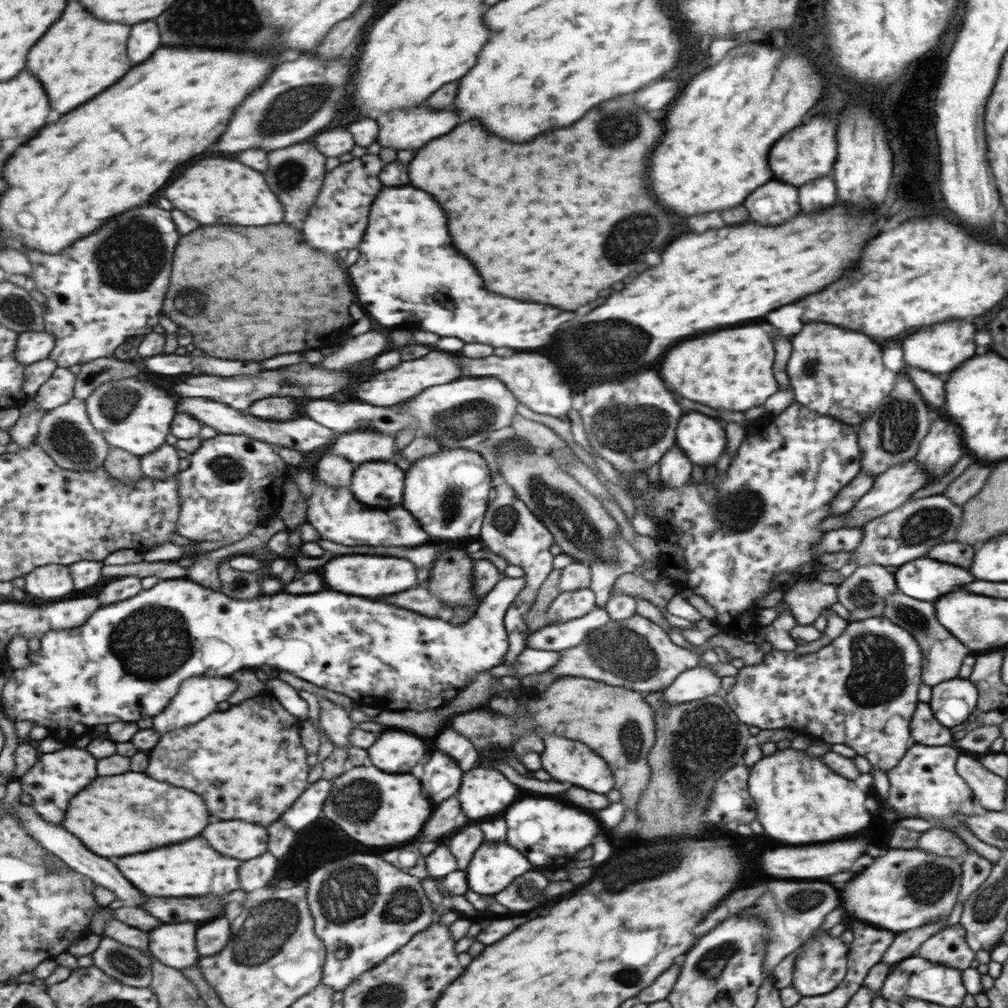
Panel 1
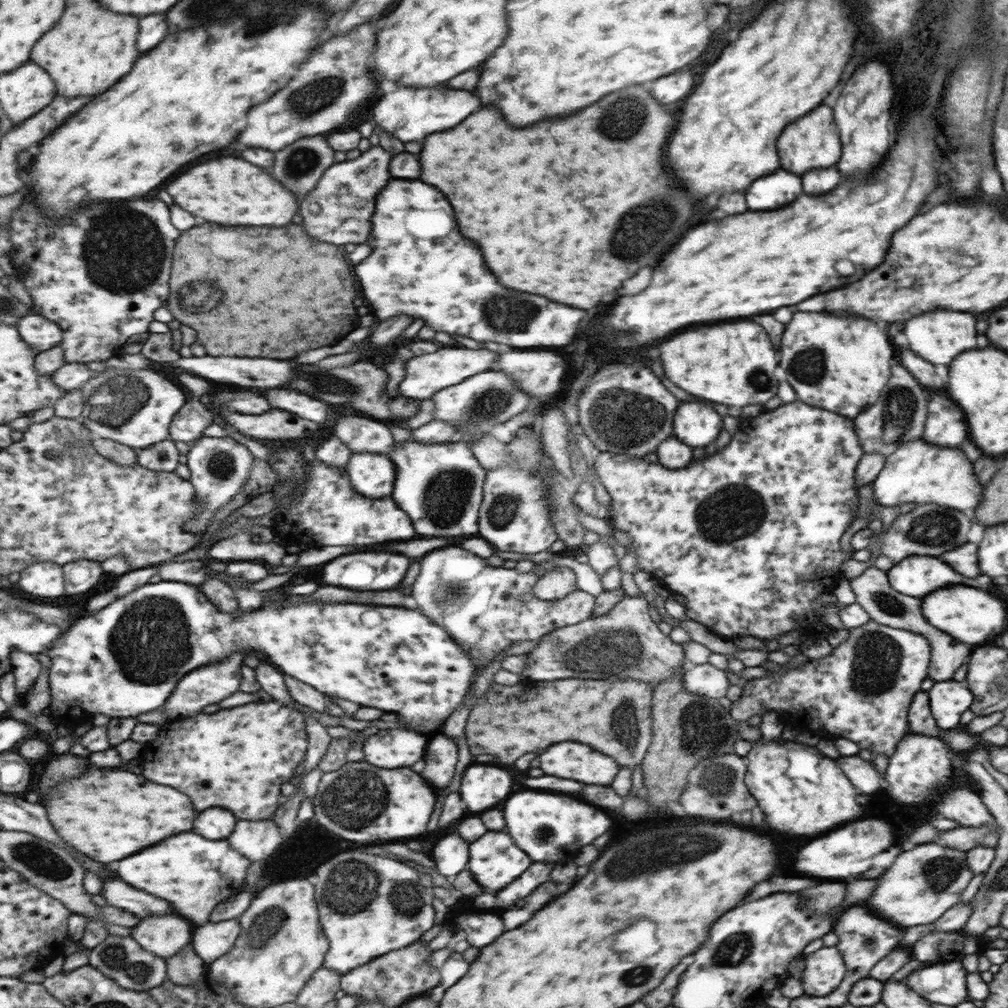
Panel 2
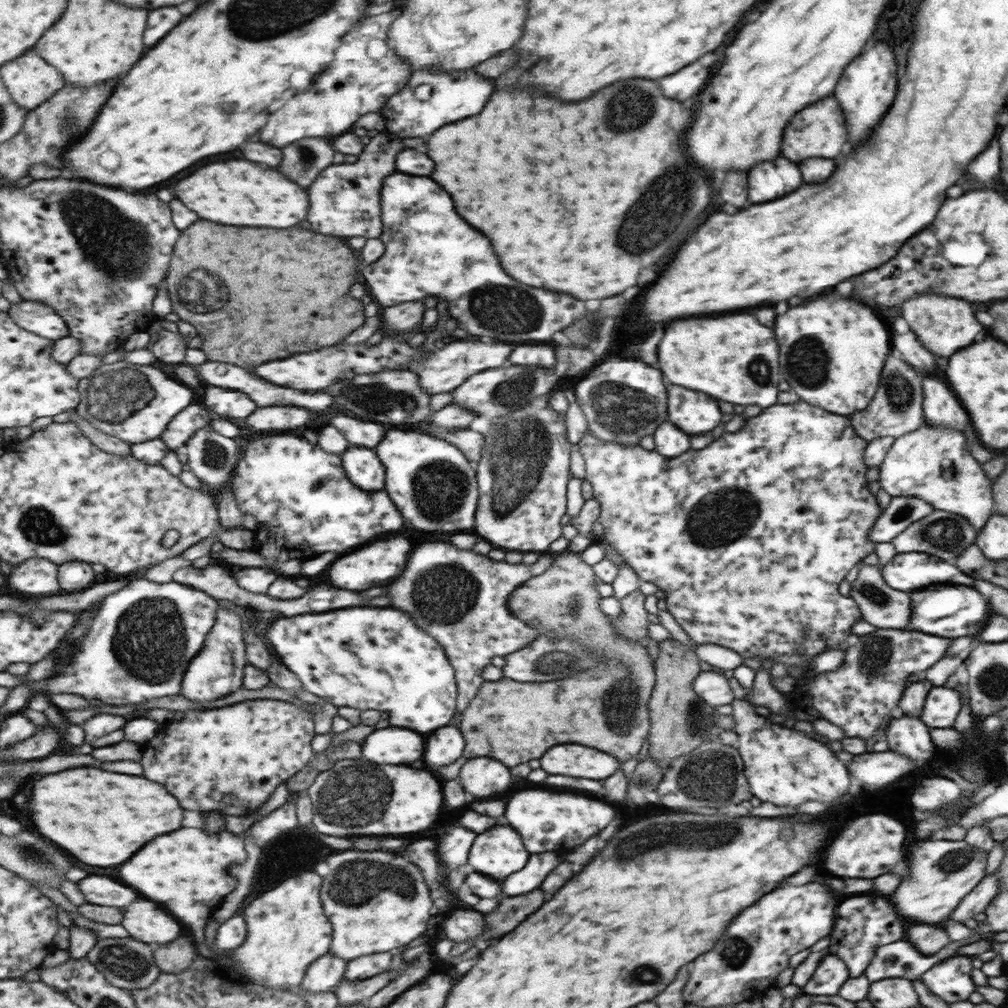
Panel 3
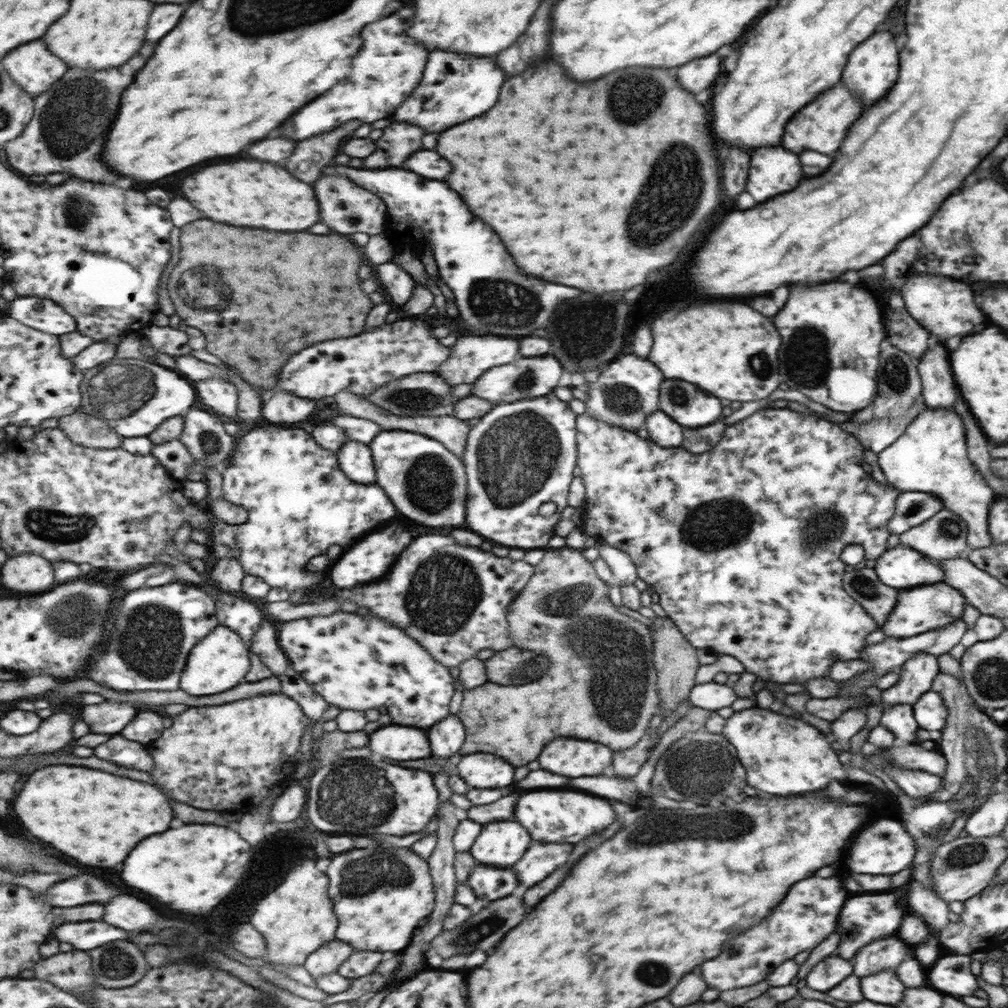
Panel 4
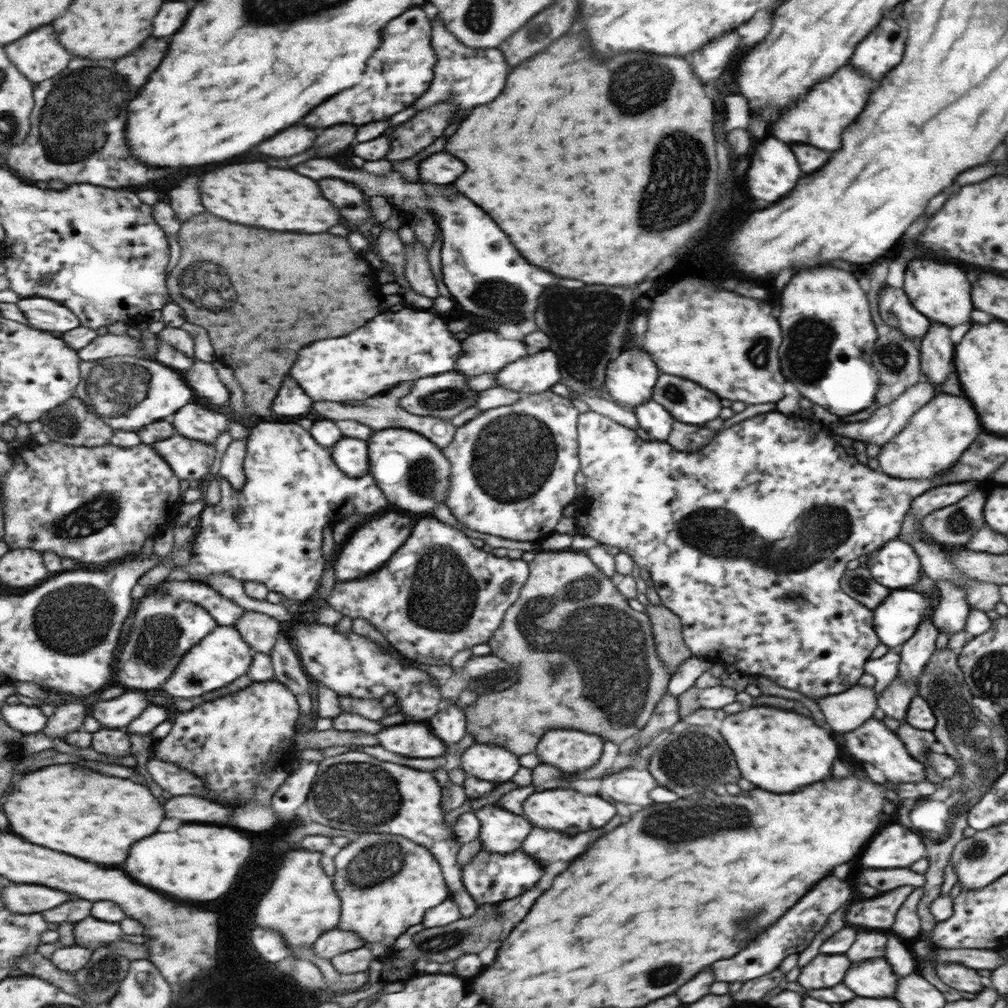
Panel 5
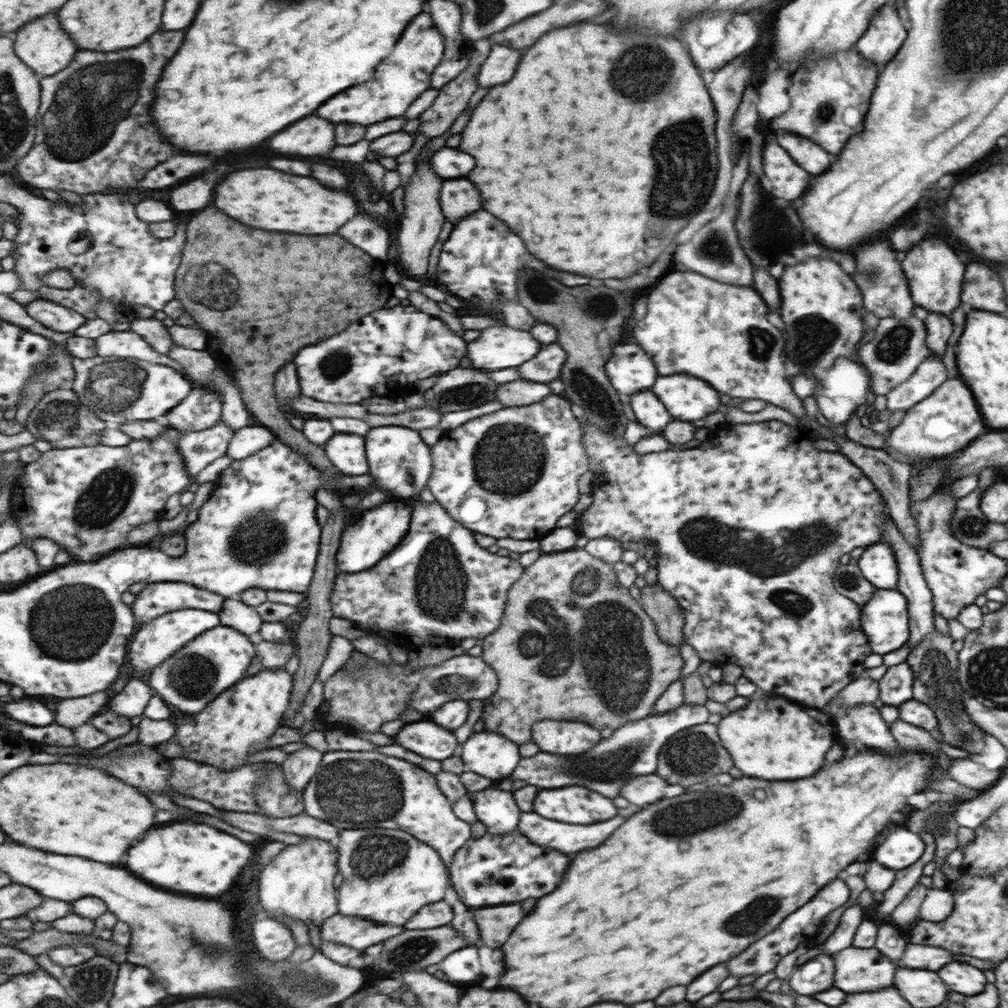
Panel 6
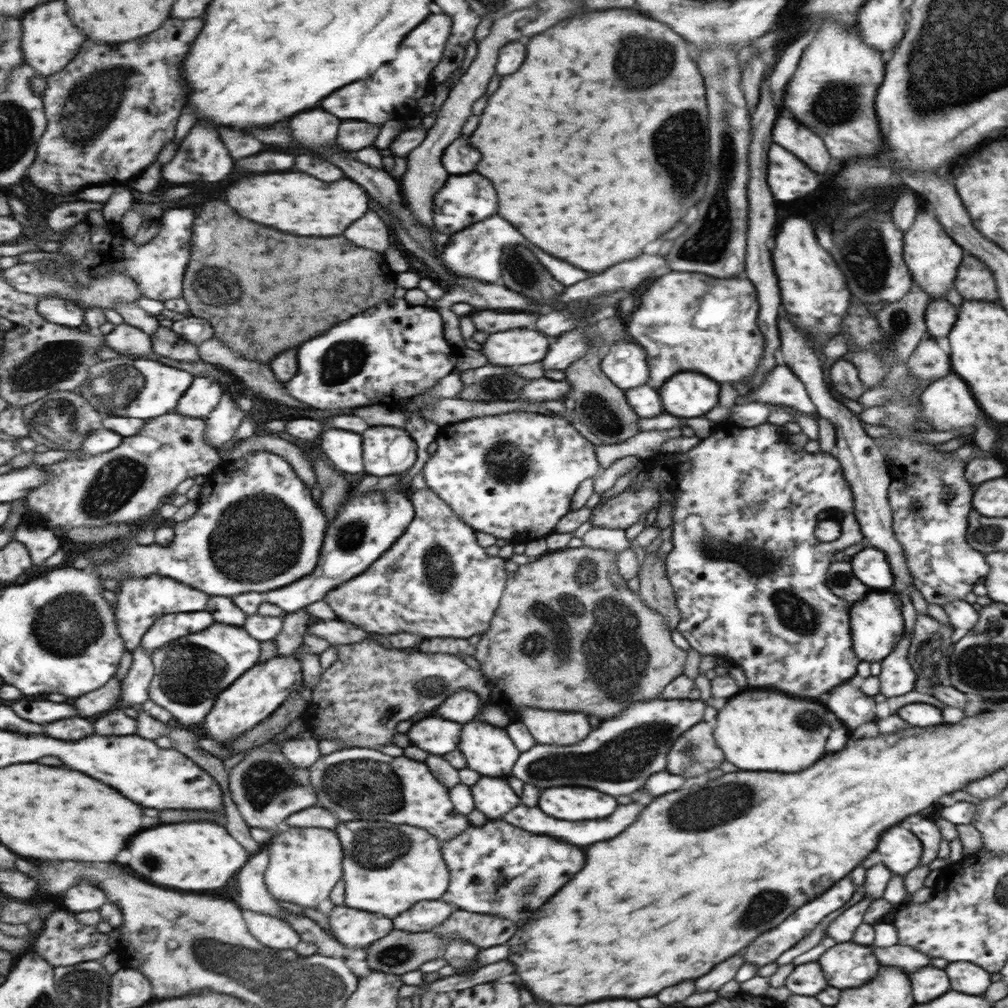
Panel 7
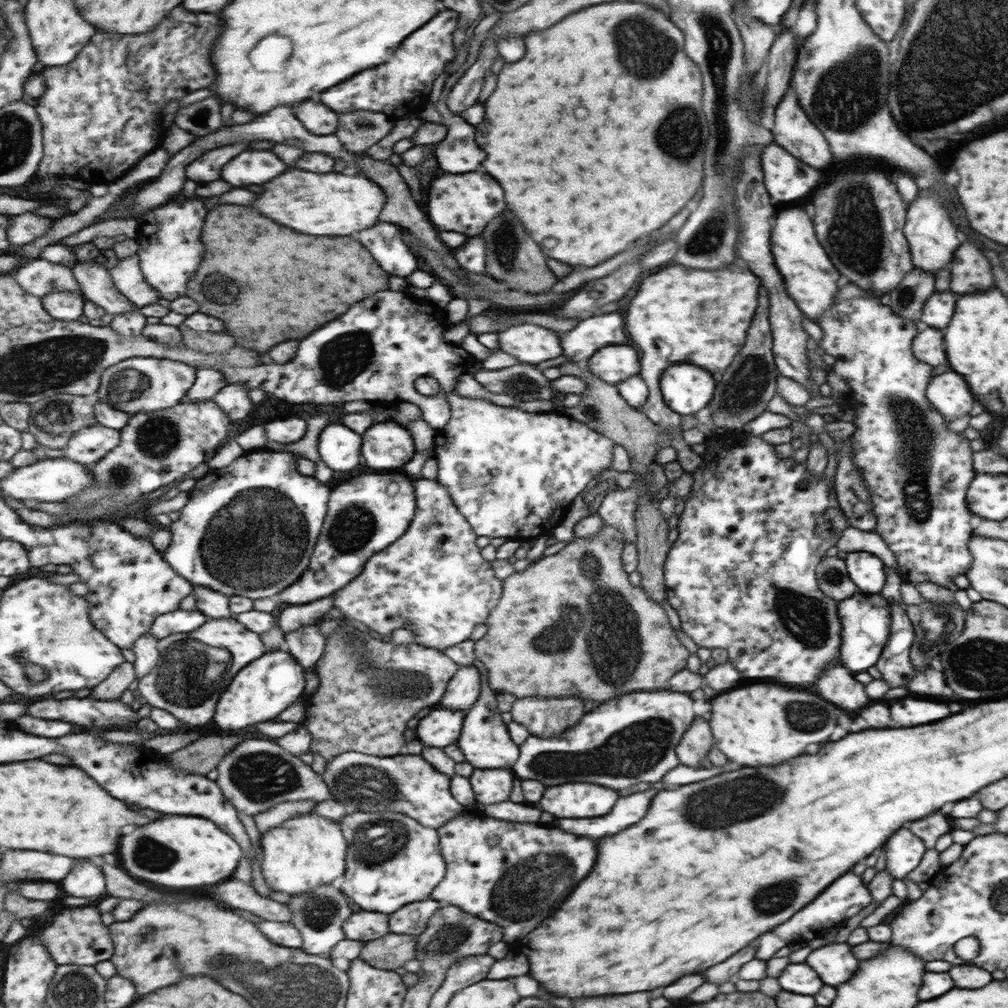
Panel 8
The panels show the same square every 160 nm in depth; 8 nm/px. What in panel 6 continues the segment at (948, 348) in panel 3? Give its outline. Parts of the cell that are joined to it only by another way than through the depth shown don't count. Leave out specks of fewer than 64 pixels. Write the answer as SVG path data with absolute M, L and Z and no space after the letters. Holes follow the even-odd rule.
M925 238L921 242L912 242L902 256L902 271L909 282L910 296L914 304L927 312L939 312L949 316L951 310L959 304L959 284L963 280L963 264L939 238Z

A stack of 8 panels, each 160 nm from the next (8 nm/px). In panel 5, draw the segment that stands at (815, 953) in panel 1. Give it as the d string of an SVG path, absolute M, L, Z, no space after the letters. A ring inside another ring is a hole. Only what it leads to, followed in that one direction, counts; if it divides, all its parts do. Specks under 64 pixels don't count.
M815 956L799 971L797 984L807 990L831 988L841 982L845 970L849 968L849 960L845 956Z

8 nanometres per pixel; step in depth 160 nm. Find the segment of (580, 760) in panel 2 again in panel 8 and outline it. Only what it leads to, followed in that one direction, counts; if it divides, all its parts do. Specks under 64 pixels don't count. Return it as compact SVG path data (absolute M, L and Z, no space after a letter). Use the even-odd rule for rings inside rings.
M527 697L516 699L511 709L512 718L515 722L527 727L529 735L555 736L562 734L566 728L573 727L583 716L583 702L579 698L547 698Z

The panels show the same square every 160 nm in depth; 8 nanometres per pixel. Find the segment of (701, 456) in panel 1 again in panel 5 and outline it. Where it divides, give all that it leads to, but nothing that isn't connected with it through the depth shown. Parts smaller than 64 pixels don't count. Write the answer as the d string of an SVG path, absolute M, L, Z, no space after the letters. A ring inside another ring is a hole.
M665 374L659 376L659 382L653 388L653 400L683 424L705 424L717 418L721 410L719 398L713 392L695 382Z

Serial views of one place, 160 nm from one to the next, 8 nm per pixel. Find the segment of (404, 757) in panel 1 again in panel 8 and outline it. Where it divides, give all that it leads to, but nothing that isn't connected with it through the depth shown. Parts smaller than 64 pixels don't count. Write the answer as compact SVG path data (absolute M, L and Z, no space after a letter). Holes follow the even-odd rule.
M439 705L432 708L430 713L419 720L419 740L427 746L445 748L455 744L461 738L461 728L466 719L466 713L462 710L451 710Z

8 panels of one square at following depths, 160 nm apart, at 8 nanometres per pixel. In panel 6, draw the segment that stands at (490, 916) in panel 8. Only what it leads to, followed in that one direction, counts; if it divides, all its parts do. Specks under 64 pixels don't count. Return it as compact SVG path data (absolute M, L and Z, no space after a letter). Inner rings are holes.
M488 832L481 838L471 837L457 852L449 868L450 882L457 888L459 900L467 906L473 909L495 907L549 894L567 870L567 864L569 858L565 854L531 844L522 832L511 835Z

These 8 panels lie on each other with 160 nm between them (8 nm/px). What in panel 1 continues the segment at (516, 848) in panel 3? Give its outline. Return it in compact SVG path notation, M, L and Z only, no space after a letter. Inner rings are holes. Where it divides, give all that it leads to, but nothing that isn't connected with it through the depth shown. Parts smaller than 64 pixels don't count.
M485 842L467 870L469 886L477 894L499 894L529 868L527 856L507 842Z

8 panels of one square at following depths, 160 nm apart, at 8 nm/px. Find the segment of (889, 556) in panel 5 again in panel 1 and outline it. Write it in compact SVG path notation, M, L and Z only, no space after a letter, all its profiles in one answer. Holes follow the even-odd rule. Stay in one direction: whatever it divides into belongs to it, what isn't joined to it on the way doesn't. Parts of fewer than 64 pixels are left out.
M929 558L911 560L901 567L896 567L892 574L899 592L915 600L937 600L941 594L953 590L953 586L963 586L973 582L973 576L949 564L933 562Z

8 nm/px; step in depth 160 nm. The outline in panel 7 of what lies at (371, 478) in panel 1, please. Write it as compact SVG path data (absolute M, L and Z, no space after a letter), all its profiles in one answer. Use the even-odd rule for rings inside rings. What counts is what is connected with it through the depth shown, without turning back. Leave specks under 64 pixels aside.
M329 430L321 438L321 450L325 450L326 457L334 464L335 469L359 474L363 466L363 438L355 432L345 430Z

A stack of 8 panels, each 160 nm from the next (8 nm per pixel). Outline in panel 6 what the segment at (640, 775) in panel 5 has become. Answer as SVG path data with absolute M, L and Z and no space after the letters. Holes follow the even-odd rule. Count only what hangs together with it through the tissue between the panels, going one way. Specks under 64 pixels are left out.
M655 773L643 776L633 776L627 784L623 784L623 798L631 804L643 806L651 804L663 796L663 788L668 782Z

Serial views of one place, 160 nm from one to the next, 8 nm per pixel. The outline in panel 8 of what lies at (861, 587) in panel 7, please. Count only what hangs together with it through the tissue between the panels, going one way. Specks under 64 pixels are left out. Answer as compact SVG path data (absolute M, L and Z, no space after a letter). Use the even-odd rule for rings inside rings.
M834 556L820 558L814 573L818 589L837 602L858 594L858 587L850 579L843 559Z

